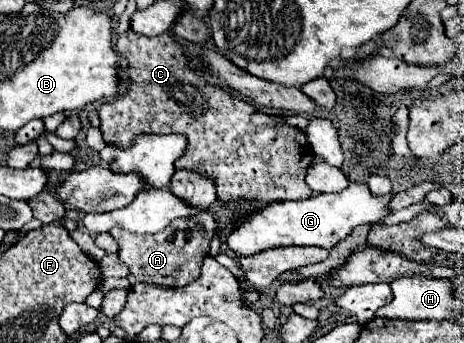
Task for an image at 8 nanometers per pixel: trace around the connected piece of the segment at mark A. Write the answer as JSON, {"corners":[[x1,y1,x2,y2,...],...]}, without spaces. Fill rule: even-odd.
{"corners":[[207,212,197,214,197,218,187,218,187,220,177,220,171,222,163,232,157,234,133,234,121,228,113,228,111,234,119,242,119,258,123,264,129,266,131,274,139,282,145,284,155,284,155,286,185,286,191,280,199,278,201,274,201,264,205,256,209,254,209,242,213,236,215,220]]}

